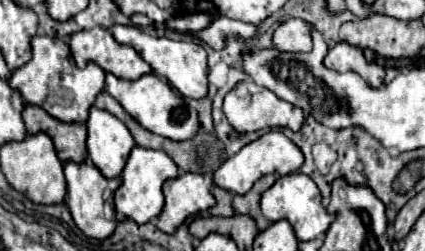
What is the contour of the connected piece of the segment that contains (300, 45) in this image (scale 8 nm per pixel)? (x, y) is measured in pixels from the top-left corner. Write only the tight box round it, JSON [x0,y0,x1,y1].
[275,19,315,53]

